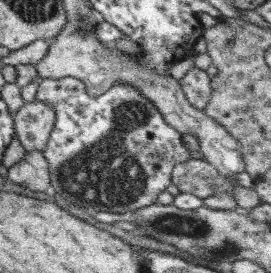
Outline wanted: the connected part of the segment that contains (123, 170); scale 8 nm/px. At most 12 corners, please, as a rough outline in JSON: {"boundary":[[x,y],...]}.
{"boundary":[[41,78],[50,192],[156,204],[195,156],[131,84]]}

